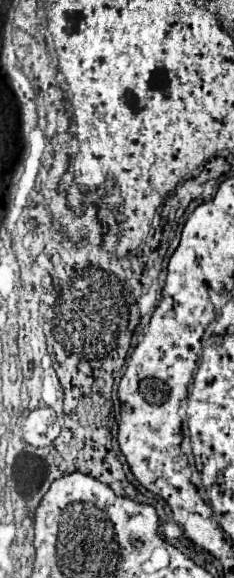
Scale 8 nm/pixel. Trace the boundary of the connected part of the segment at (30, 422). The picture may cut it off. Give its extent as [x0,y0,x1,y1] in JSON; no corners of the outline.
[24,407,60,447]

